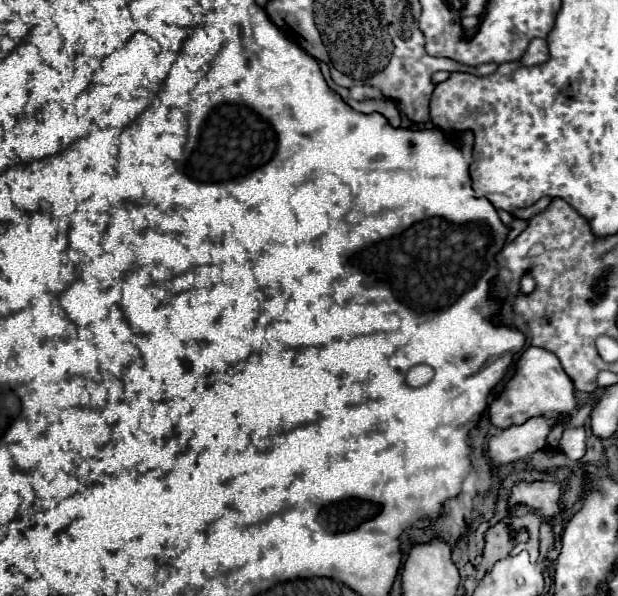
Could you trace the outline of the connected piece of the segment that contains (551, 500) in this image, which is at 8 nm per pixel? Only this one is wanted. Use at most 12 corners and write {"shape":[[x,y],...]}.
{"shape":[[519,482],[509,508],[531,506],[559,516],[561,488],[553,482]]}

